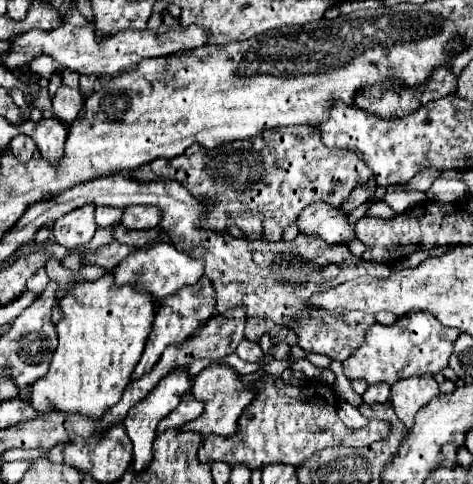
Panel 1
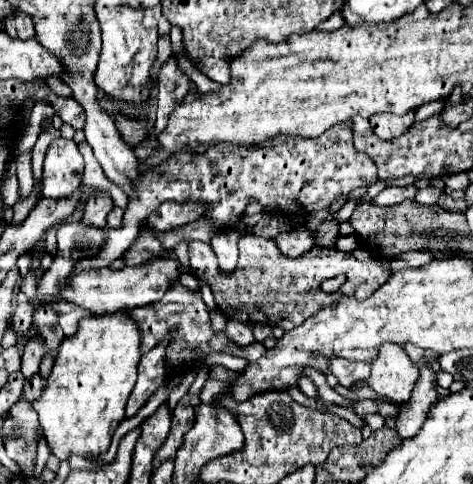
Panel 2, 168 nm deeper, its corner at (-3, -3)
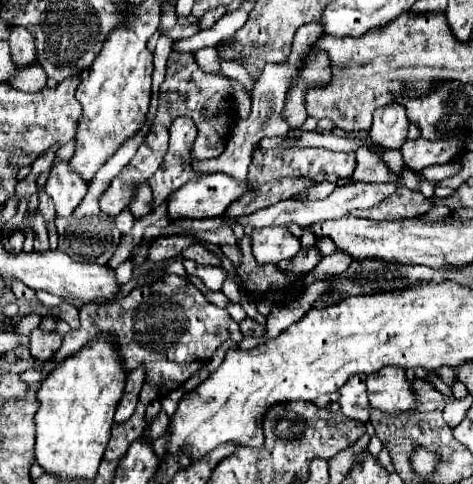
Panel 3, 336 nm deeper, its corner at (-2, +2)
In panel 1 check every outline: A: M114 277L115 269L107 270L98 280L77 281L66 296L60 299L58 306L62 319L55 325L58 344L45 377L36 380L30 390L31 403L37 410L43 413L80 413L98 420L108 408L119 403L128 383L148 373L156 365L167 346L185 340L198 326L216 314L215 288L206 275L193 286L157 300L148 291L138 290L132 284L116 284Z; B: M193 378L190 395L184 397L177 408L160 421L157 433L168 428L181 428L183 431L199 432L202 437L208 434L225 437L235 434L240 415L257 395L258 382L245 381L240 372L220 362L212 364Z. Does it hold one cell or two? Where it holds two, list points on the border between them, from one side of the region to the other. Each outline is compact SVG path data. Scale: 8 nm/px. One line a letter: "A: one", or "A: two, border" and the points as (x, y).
A: two, border (156, 300), (151, 330), (131, 374), (131, 380)
B: two, border (189, 395), (201, 399), (204, 402), (204, 406), (195, 418), (180, 427)

